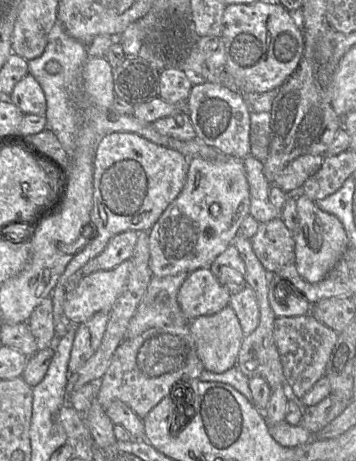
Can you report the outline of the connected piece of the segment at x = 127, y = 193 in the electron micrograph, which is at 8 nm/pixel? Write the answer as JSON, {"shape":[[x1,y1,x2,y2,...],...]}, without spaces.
{"shape":[[113,132,106,135,98,145,94,159,92,210,90,214,91,230,83,249,77,252,66,266,52,291,53,317,55,335,62,338,66,335,72,321,64,312,64,305,72,291,67,290,68,278,92,258,100,254,108,242,117,234,133,230,150,231,162,213,183,189,188,171,189,159,180,152,157,145,133,132]]}

